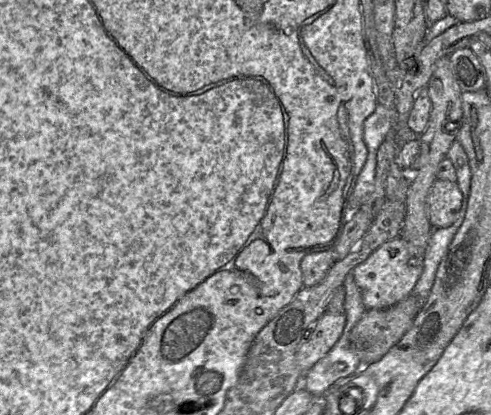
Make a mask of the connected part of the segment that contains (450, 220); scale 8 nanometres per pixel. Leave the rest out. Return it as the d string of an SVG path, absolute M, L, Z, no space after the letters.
M437 179L426 201L427 217L432 228L451 226L457 219L462 201L463 194L456 182Z

